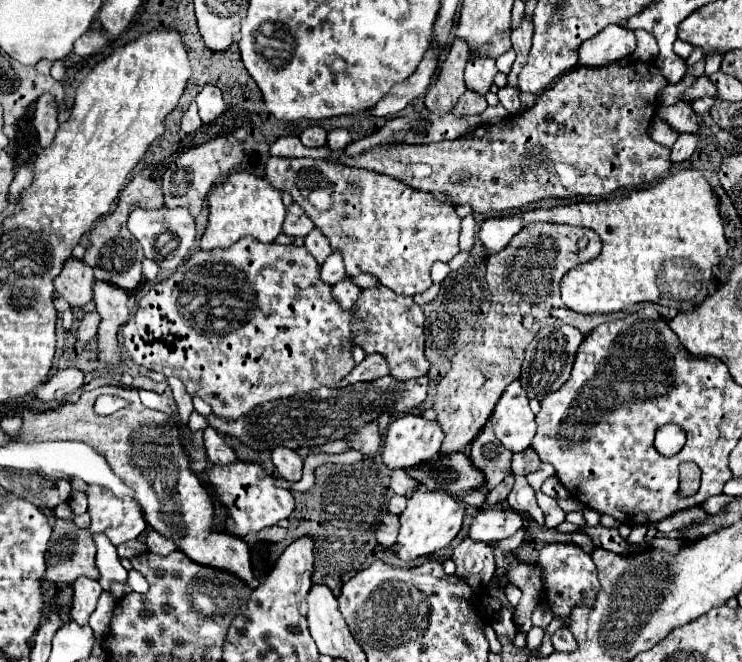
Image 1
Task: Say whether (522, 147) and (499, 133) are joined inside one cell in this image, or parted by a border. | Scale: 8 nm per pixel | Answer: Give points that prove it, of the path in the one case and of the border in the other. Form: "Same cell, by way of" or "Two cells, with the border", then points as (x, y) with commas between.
Same cell, by way of (519, 139)

